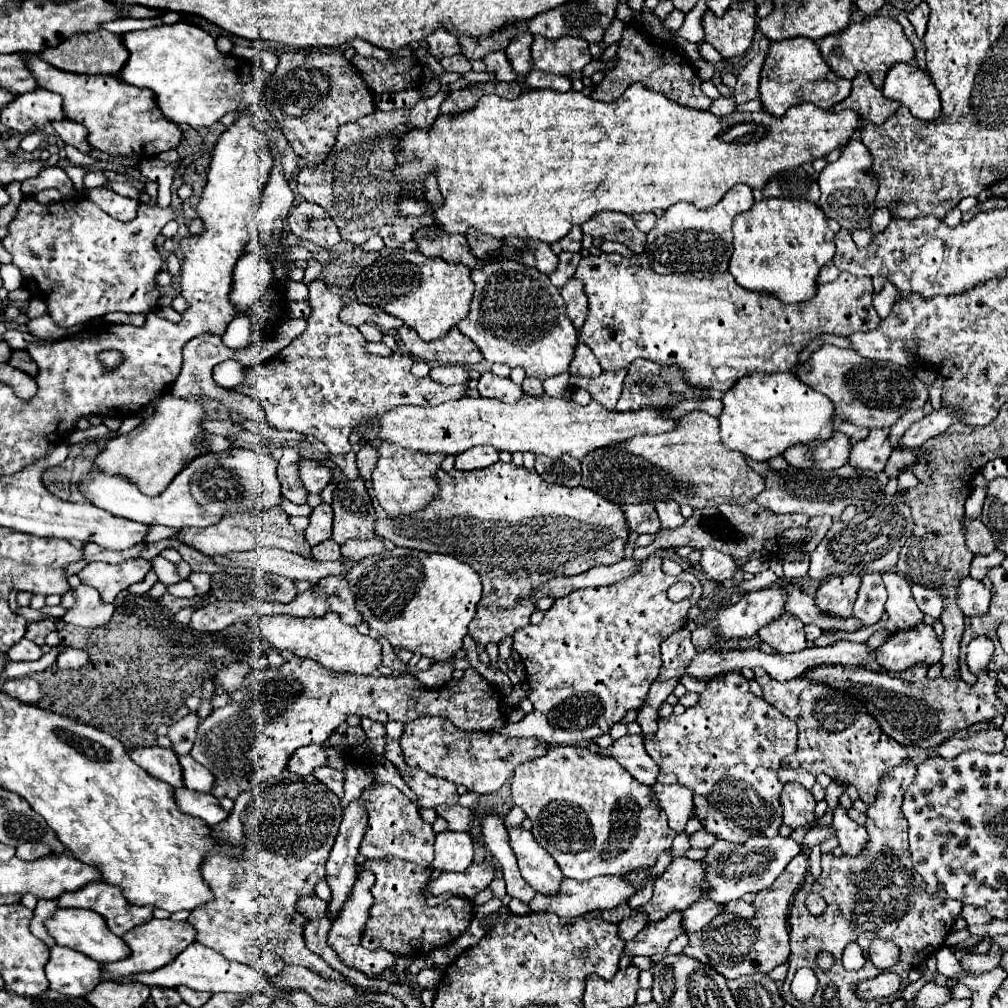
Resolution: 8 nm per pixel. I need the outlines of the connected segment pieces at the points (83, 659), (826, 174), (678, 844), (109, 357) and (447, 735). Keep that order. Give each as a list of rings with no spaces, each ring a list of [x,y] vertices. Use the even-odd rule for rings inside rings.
[[[63,649],[59,655],[57,655],[57,667],[61,667],[61,669],[77,669],[77,667],[81,667],[81,665],[85,665],[87,663],[87,655],[85,653],[81,653],[79,649]]]
[[[851,139],[841,157],[835,163],[827,163],[827,167],[819,173],[819,187],[821,187],[821,201],[819,207],[831,219],[835,219],[847,231],[867,229],[871,225],[871,217],[875,211],[875,195],[877,195],[877,181],[871,169],[871,153],[859,139]]]
[[[677,833],[677,837],[673,839],[673,853],[675,853],[675,857],[679,857],[679,855],[685,855],[685,851],[689,849],[691,845],[689,845],[689,837],[687,837],[687,833]]]
[[[103,351],[103,353],[99,355],[99,359],[101,359],[101,363],[103,363],[105,367],[113,369],[115,365],[121,363],[121,353],[119,353],[119,351]]]
[[[419,717],[405,725],[401,735],[401,749],[410,767],[421,769],[433,776],[465,785],[475,793],[493,793],[505,785],[517,765],[543,757],[547,745],[531,739],[511,739],[503,735],[483,737],[477,731],[461,731],[443,717]]]

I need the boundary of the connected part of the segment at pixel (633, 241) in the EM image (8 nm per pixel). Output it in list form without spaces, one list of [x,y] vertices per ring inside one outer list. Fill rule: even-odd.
[[[597,213],[591,221],[581,225],[583,233],[591,237],[601,237],[605,241],[619,241],[627,245],[633,253],[643,253],[645,247],[645,233],[641,233],[631,215],[627,213]]]

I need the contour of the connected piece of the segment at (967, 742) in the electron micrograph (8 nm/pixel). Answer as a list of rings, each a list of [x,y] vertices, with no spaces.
[[[981,721],[949,737],[937,749],[937,753],[945,759],[953,759],[955,755],[969,751],[969,749],[979,749],[985,753],[999,753],[1005,749],[1005,733],[999,727],[993,727],[991,721]]]

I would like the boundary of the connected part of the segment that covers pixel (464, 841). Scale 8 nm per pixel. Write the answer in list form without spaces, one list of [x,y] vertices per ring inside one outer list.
[[[443,831],[435,839],[433,869],[437,871],[463,871],[473,861],[473,839],[469,833]]]

